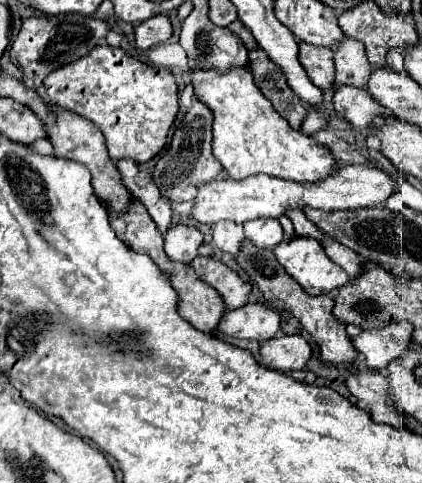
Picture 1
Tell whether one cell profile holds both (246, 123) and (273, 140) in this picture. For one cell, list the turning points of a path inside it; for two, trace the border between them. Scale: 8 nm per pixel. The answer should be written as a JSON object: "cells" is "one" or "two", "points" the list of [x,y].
{"cells":"one","points":[[260,134]]}

